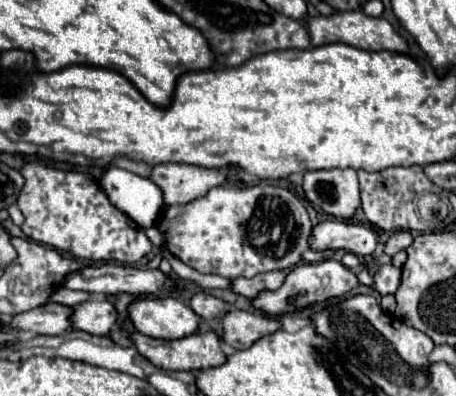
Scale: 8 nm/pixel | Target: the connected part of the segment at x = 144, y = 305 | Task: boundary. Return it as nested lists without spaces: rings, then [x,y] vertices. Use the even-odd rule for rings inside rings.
[[[173,297],[135,299],[127,311],[135,329],[155,339],[181,339],[195,333],[199,325],[191,307]]]

